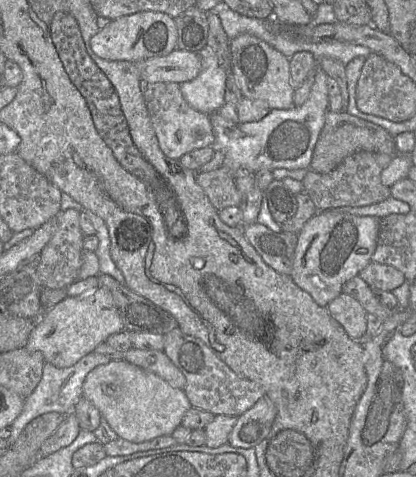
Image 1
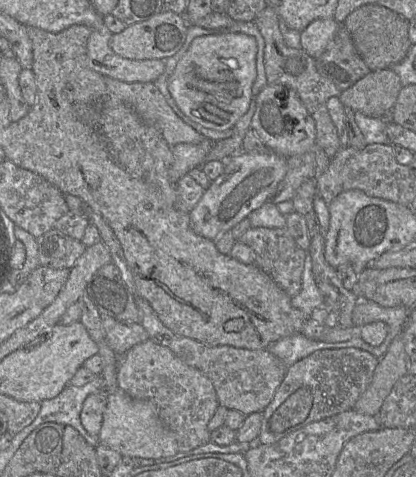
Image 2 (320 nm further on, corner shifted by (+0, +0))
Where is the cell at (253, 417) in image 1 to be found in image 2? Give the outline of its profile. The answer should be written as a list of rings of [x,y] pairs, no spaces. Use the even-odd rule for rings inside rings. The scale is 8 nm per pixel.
[[[358,348],[322,349],[286,368],[280,387],[262,411],[256,445],[274,444],[288,434],[343,411],[353,409],[369,386],[379,359]]]

